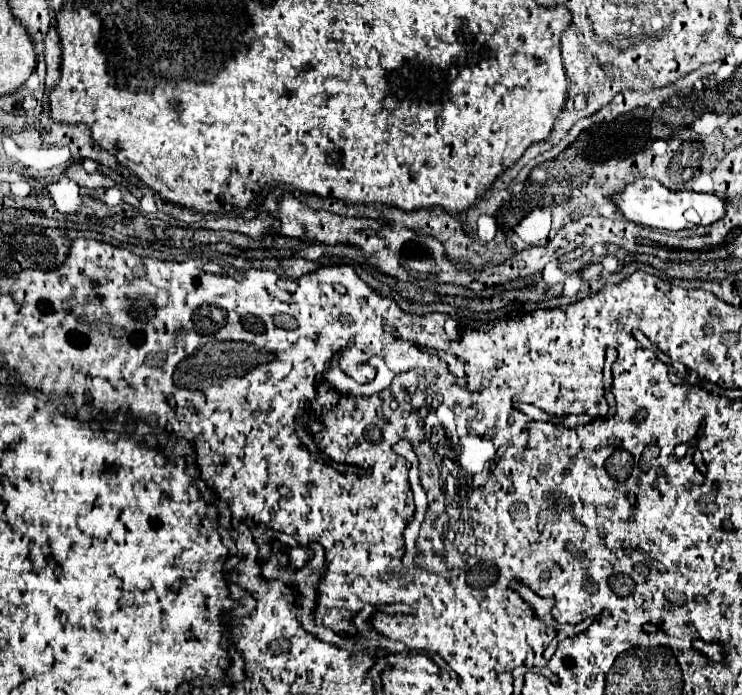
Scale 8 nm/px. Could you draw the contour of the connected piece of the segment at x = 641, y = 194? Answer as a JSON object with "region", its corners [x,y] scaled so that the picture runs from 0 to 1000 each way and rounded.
{"region":[[[876,256],[857,259],[854,265],[844,268],[841,276],[827,279],[825,288],[830,291],[836,305],[846,317],[852,317],[857,322],[876,325],[876,328],[887,328],[887,331],[903,331],[903,334],[925,331],[925,328],[938,328],[938,325],[954,325],[954,322],[968,319],[978,308],[978,291],[968,279],[906,276],[898,268],[892,268],[889,262],[876,259]]]}

